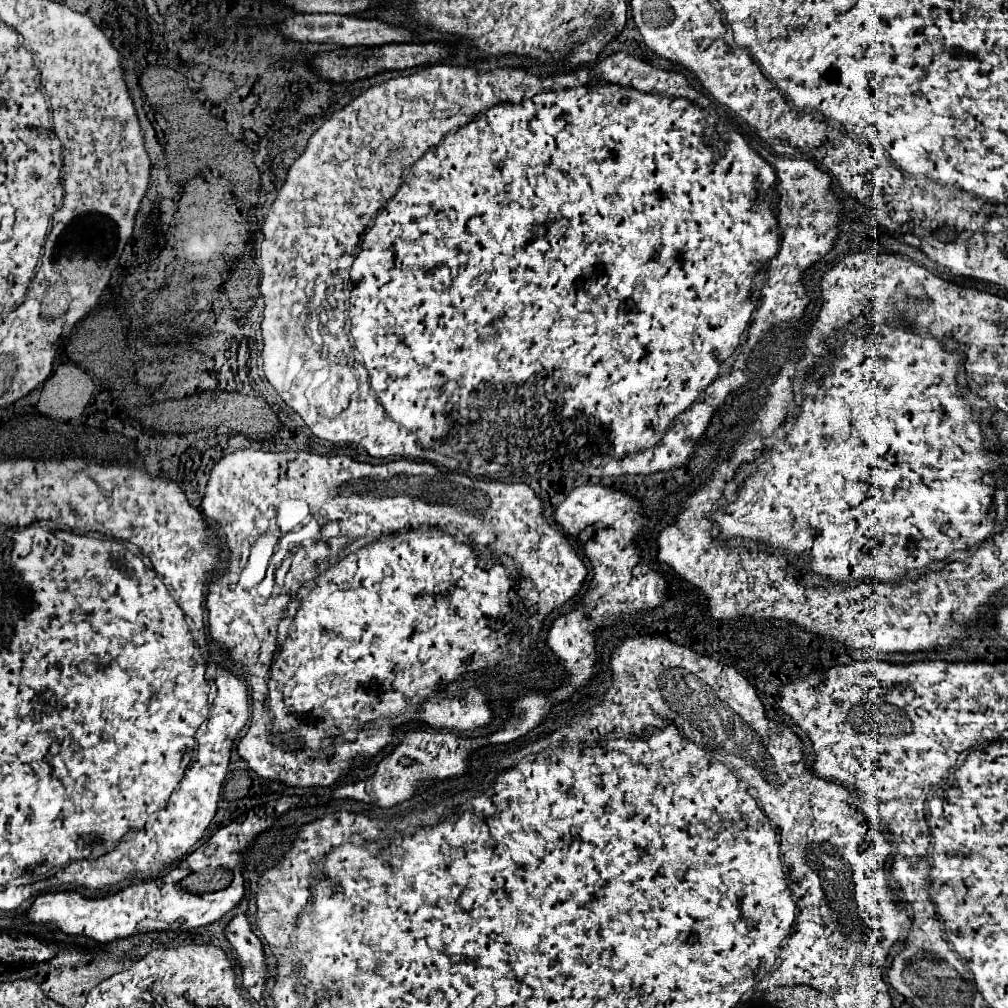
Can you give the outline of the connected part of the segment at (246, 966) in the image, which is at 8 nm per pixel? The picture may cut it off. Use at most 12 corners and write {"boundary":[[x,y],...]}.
{"boundary":[[246,915],[224,929],[244,989],[262,1003],[266,961]]}

